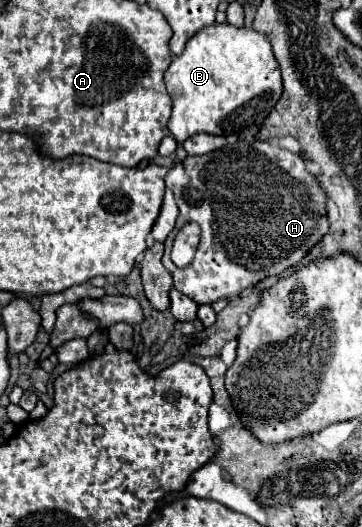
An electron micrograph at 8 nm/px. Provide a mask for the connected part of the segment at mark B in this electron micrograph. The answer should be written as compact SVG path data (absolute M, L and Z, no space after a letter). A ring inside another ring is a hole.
M214 22L192 36L184 52L168 66L164 82L172 98L168 130L178 144L198 132L256 136L284 92L280 64L272 54L268 36L246 26L236 28L228 22Z

